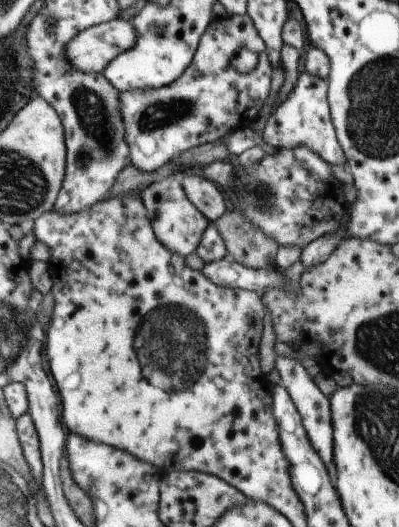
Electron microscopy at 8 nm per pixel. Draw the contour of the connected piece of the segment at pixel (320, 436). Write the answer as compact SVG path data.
M276 356L274 369L280 375L280 384L290 394L292 401L295 402L296 409L299 410L303 418L303 427L307 431L308 439L310 439L314 451L324 461L324 465L326 465L326 469L328 469L328 473L334 482L337 476L337 469L333 462L333 425L331 421L331 404L328 397L320 391L298 360Z

